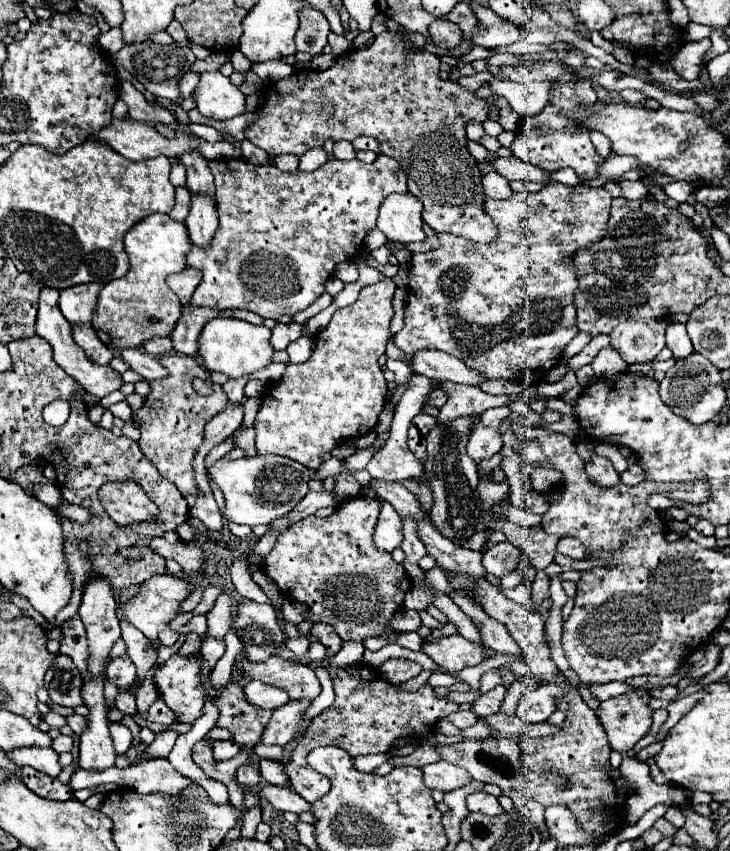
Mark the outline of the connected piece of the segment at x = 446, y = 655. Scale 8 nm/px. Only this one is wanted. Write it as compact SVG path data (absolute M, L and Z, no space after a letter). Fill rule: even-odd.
M460 634L440 638L438 642L426 642L422 644L422 652L426 652L436 664L440 664L450 672L468 666L478 666L482 660L488 658L486 648L482 644L470 642Z

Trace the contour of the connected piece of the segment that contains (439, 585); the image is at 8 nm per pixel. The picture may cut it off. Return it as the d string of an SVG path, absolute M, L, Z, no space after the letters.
M434 566L432 570L428 570L428 572L426 572L426 578L428 578L428 582L430 582L436 590L440 590L440 592L444 592L444 594L450 594L448 580L446 580L446 576L444 576L444 572L442 572L440 566Z

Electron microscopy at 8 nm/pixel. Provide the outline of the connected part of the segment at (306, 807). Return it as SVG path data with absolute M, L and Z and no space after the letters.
M260 784L258 788L254 788L254 792L260 794L260 798L264 796L280 812L294 812L294 814L310 812L310 804L306 800L302 800L302 796L294 794L288 788L280 788L280 786L272 786L272 784Z

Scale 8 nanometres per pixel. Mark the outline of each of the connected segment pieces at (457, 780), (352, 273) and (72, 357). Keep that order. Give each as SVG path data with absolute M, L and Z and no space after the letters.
M436 762L436 764L426 764L424 768L424 782L428 788L438 788L444 792L450 792L454 788L466 786L472 778L466 770L450 764L450 762Z
M354 262L338 264L338 266L336 266L334 276L336 276L336 278L340 278L342 282L356 282L356 280L358 280L358 266L356 266Z
M42 288L40 292L40 308L38 308L38 320L36 320L36 334L42 336L44 340L48 340L54 348L54 360L58 362L58 366L70 374L72 378L78 380L78 384L92 396L96 398L104 398L106 394L114 392L114 390L120 390L122 386L122 378L118 372L114 372L112 368L108 366L98 366L98 364L92 364L84 350L80 346L76 346L76 342L72 340L72 326L70 322L62 316L62 312L58 310L58 290L54 288Z

